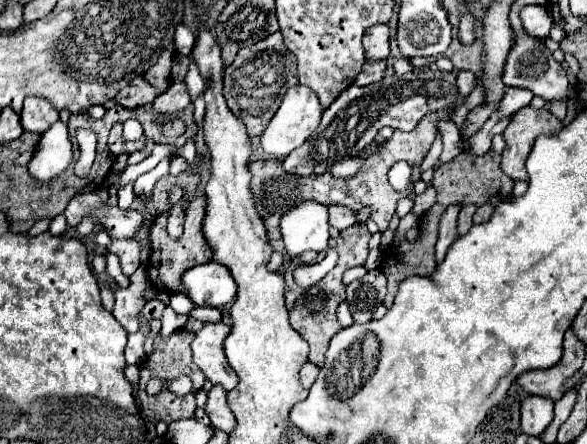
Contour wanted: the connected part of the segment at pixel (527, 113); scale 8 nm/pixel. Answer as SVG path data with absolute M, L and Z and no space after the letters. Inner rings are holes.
M526 106L518 110L506 132L502 132L506 140L506 148L502 152L500 168L512 180L528 180L526 172L526 158L532 150L532 144L538 136L554 136L562 130L562 122L548 110L548 108L532 108Z

